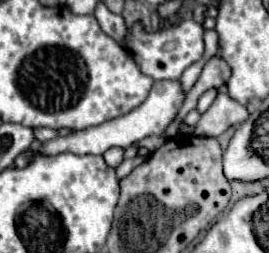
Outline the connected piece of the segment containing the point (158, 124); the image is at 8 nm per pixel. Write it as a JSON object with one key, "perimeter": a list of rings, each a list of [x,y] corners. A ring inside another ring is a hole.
{"perimeter":[[[157,81],[157,83],[153,83],[153,89],[151,89],[149,97],[135,111],[131,111],[131,113],[127,113],[127,115],[123,115],[119,119],[107,121],[103,125],[77,131],[73,135],[55,137],[55,139],[43,143],[41,153],[45,153],[45,155],[57,155],[57,153],[63,153],[63,151],[71,151],[75,155],[103,155],[111,147],[129,147],[131,143],[141,141],[141,139],[145,139],[149,135],[163,135],[165,129],[167,129],[167,125],[177,115],[183,99],[185,99],[185,95],[181,91],[179,81]]]}

